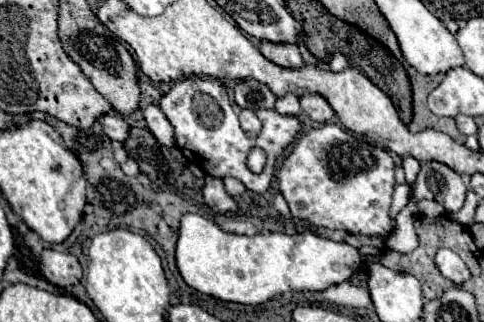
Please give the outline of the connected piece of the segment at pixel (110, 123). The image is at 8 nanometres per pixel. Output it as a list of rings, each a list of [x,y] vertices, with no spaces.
[[[101,116],[99,122],[103,124],[105,128],[105,134],[111,138],[111,140],[119,140],[119,142],[125,142],[125,138],[129,138],[129,122],[125,122],[123,118],[119,116]]]

